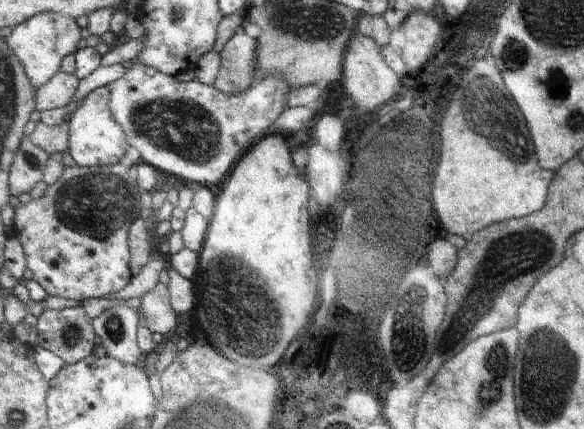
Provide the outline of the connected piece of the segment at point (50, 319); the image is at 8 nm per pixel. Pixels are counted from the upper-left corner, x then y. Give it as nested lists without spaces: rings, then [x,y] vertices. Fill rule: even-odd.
[[[81,305],[46,310],[38,318],[38,344],[54,352],[67,364],[75,364],[94,353],[96,331]]]

